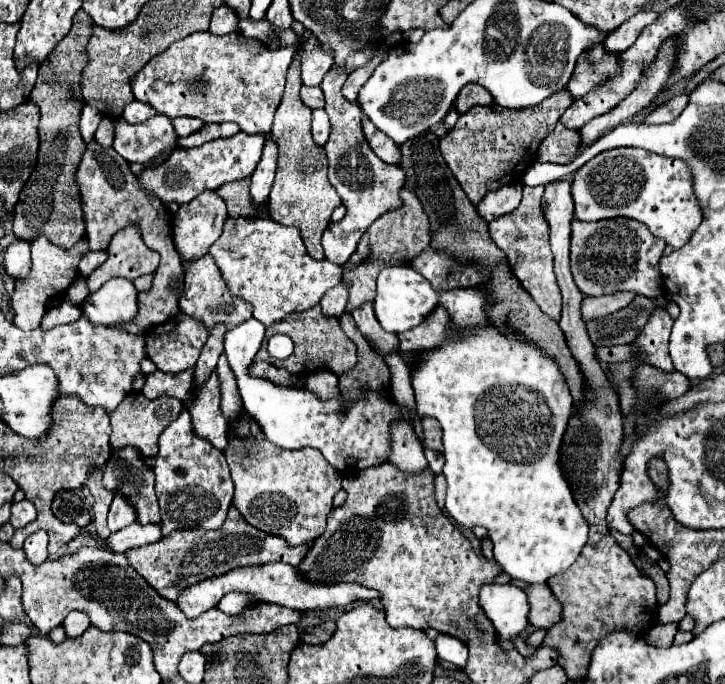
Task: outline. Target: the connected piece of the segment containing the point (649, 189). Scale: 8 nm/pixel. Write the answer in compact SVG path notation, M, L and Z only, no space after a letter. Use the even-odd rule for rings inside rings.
M642 148L606 150L586 162L572 182L574 216L584 222L628 216L648 226L672 248L682 248L702 222L702 210L692 190L692 172L686 162Z

